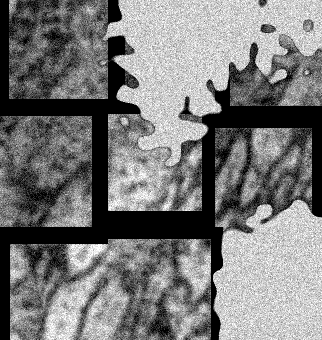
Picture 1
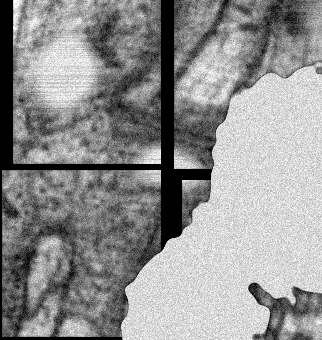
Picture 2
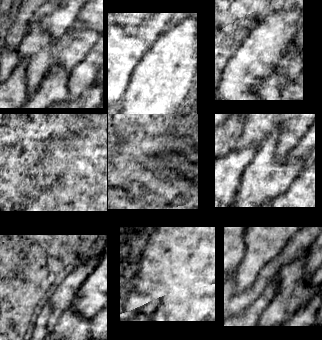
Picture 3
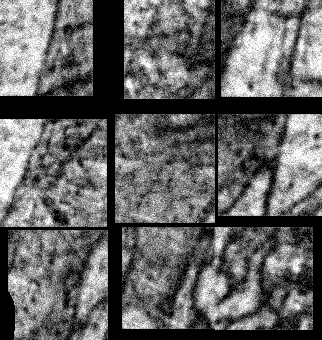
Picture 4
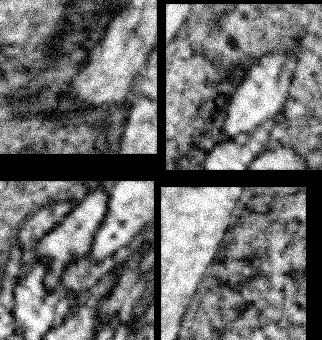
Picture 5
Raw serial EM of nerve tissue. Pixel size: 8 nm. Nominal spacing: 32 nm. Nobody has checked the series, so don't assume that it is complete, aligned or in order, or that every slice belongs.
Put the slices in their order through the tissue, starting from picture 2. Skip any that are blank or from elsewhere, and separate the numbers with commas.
2, 4, 5, 1, 3

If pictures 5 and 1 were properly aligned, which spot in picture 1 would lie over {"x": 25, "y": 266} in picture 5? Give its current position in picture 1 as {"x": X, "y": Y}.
{"x": 179, "y": 200}

